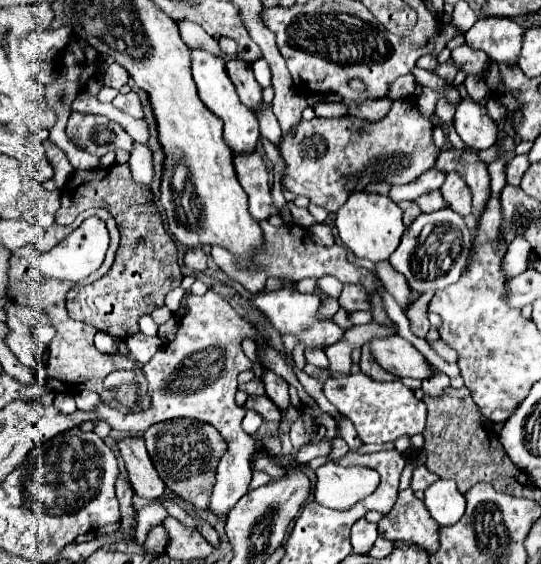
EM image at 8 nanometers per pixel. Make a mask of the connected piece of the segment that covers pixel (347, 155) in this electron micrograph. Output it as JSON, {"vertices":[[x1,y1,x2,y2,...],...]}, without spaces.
{"vertices":[[414,98,394,100,390,112,378,122,366,122,356,116,342,118,312,118,300,120,298,128,290,132,290,136,282,136,278,150,286,164,286,172,282,176,282,186,296,196,306,196,310,202,326,208,328,212,336,212,346,204,348,194,356,190,364,190,370,182,388,182,388,184,408,184,408,180,418,180,422,172,434,166,438,158,438,148,432,140,434,124,418,114,418,104]]}

